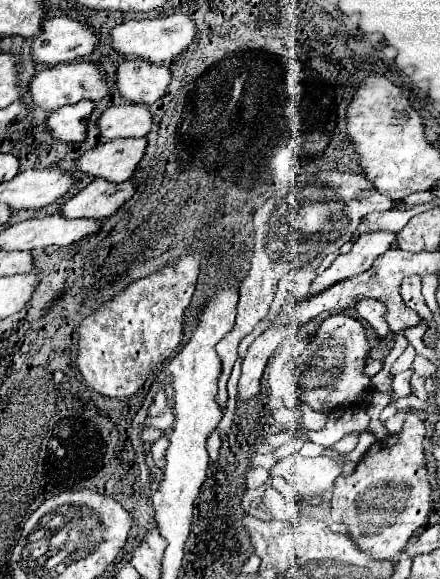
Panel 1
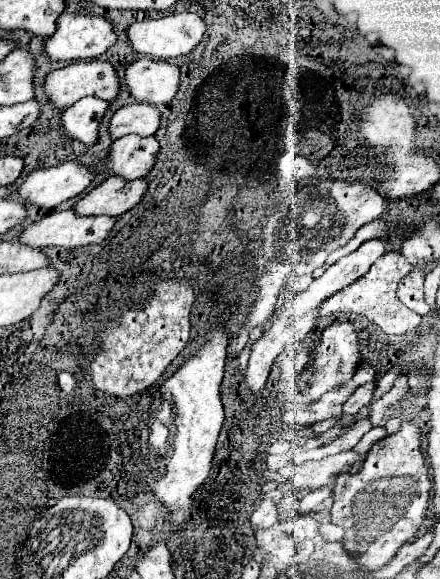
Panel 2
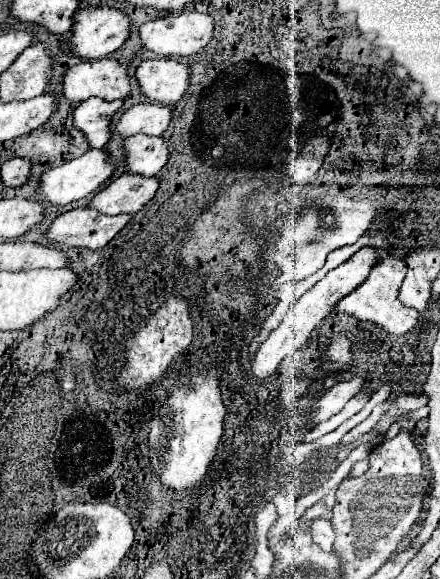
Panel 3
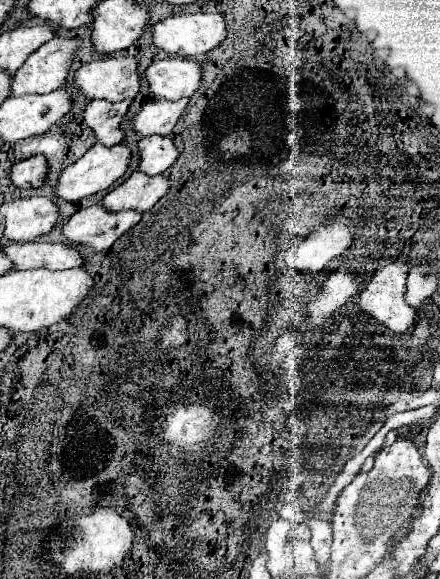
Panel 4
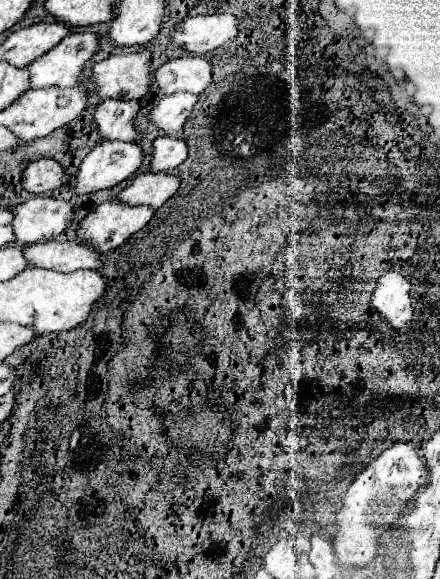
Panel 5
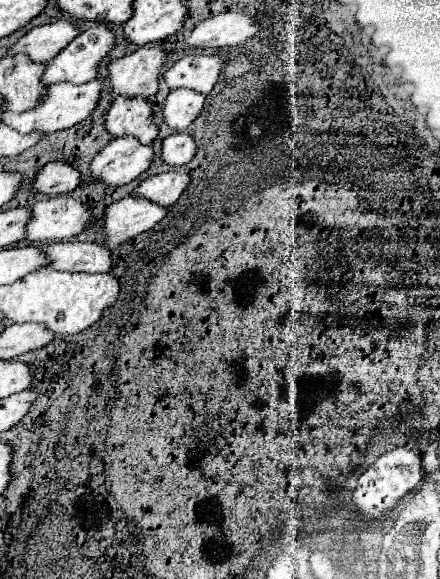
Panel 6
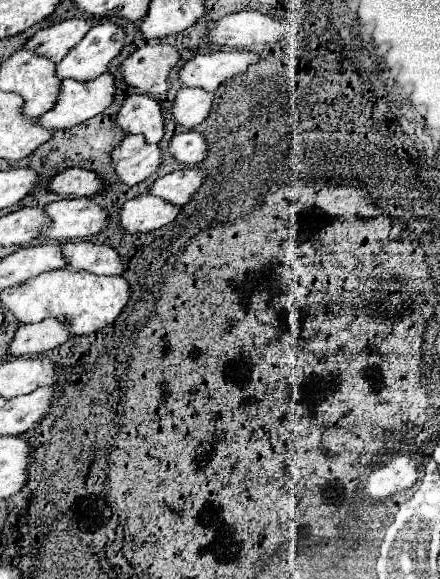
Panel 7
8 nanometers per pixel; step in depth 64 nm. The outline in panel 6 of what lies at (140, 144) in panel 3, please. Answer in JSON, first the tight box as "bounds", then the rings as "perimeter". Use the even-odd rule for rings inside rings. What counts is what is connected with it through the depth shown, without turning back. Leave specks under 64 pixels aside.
{"bounds":[162,132,196,166],"perimeter":[[[176,132],[168,138],[164,138],[164,148],[162,148],[162,158],[166,164],[172,166],[184,166],[188,164],[194,154],[196,154],[196,140],[190,134]]]}

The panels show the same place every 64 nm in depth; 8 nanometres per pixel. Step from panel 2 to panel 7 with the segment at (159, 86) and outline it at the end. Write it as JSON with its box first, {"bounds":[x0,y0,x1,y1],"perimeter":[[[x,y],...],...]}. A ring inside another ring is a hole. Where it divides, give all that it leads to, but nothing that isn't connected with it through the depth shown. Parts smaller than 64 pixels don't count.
{"bounds":[178,50,260,90],"perimeter":[[[214,50],[198,54],[186,62],[178,78],[182,86],[198,86],[216,90],[220,84],[244,74],[252,64],[260,62],[260,54],[248,50]]]}

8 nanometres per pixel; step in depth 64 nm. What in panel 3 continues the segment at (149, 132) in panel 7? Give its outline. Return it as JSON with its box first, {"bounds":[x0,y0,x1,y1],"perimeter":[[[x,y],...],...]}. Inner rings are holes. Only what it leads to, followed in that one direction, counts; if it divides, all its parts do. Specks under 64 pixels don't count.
{"bounds":[74,98,124,148],"perimeter":[[[88,98],[74,110],[74,126],[84,132],[92,148],[104,148],[110,138],[110,122],[116,112],[124,106],[124,100],[106,102],[100,98]]]}

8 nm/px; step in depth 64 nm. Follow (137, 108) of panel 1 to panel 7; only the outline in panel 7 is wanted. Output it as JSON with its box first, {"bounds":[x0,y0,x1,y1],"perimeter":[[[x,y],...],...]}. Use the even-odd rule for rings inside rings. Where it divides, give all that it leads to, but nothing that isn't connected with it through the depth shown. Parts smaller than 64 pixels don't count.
{"bounds":[172,88,212,128],"perimeter":[[[182,88],[172,106],[174,122],[182,128],[196,128],[208,118],[212,102],[212,92],[204,92],[202,88]]]}

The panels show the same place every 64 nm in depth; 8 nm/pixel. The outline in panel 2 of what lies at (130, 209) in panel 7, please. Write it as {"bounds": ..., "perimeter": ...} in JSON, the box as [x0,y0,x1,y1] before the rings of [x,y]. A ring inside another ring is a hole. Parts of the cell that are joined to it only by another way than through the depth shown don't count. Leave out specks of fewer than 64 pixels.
{"bounds":[20,210,118,248],"perimeter":[[[54,210],[44,220],[26,226],[20,242],[32,248],[80,248],[88,244],[100,244],[110,236],[116,220],[118,218],[112,216],[78,216],[72,210]]]}

